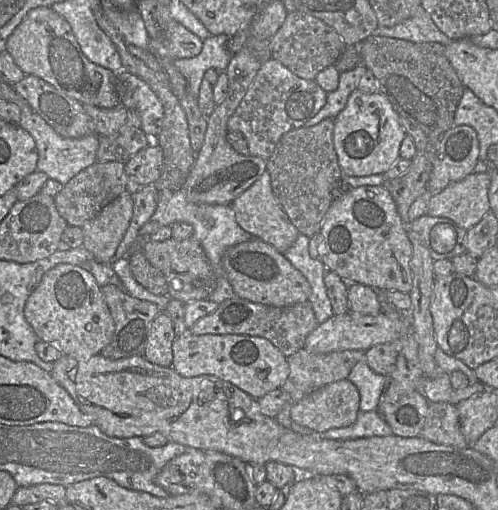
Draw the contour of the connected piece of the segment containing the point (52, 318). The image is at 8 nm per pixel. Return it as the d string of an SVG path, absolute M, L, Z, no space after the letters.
M59 264L44 274L26 302L24 315L40 341L55 344L64 356L78 361L100 354L111 342L115 329L94 276L83 267L71 264Z

